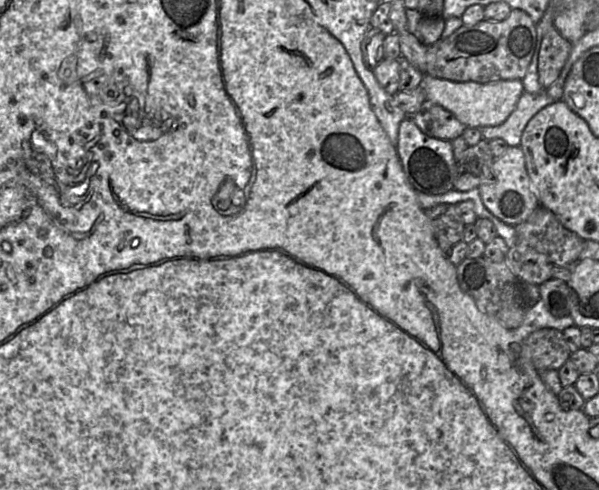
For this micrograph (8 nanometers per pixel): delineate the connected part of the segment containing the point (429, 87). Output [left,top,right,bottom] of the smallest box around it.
[419,74,524,128]

